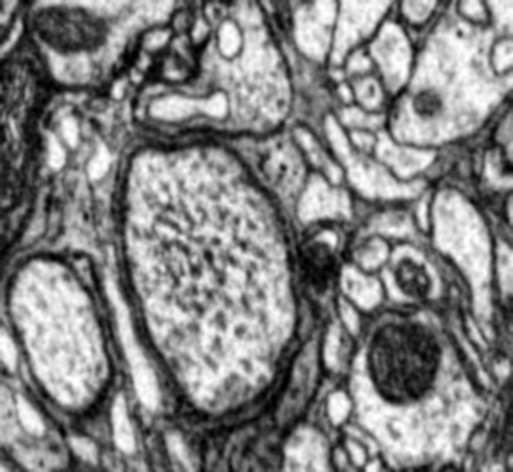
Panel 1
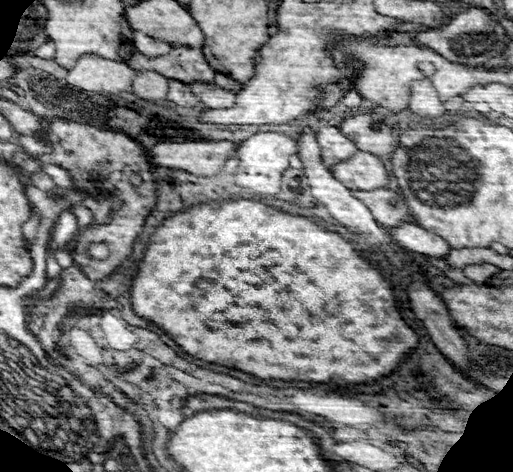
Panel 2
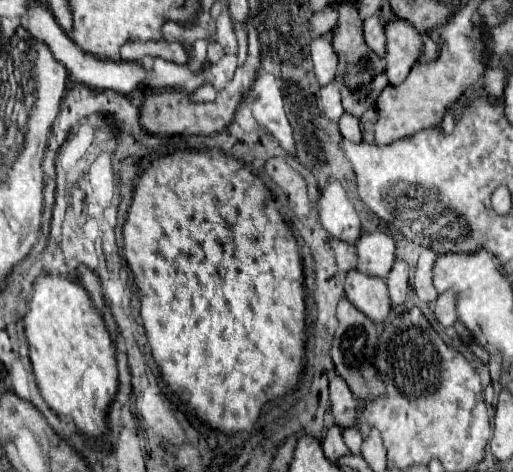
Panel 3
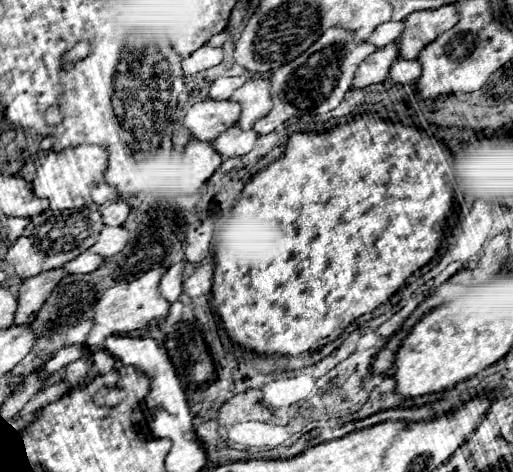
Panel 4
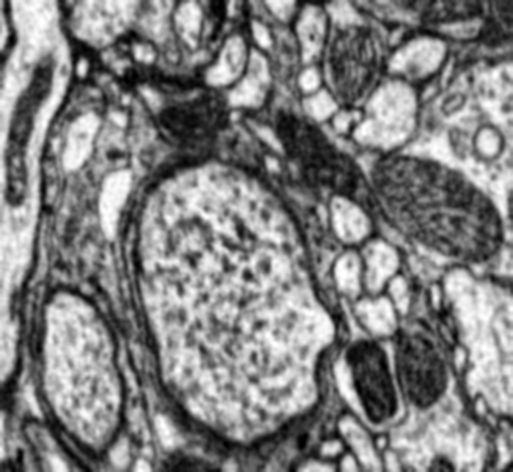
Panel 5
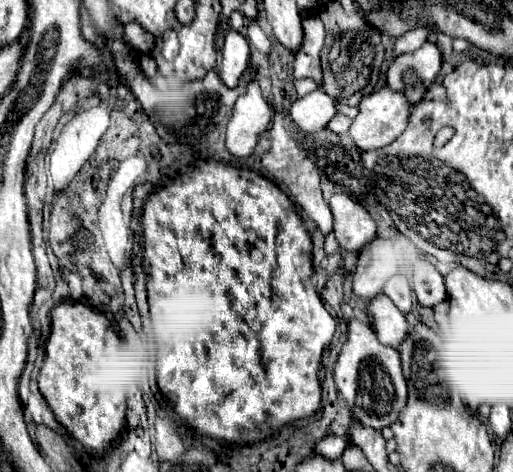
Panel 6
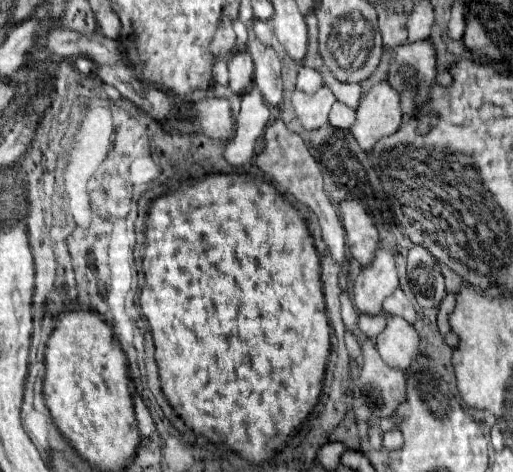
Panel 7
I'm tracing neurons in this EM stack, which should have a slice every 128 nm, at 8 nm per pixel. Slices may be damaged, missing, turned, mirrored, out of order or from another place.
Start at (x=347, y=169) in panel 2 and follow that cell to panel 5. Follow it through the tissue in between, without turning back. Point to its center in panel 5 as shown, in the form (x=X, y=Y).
(x=377, y=314)

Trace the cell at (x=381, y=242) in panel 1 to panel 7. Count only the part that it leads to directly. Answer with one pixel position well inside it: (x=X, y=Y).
(x=377, y=281)

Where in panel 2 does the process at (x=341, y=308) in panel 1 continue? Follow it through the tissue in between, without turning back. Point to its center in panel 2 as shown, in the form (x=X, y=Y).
(x=389, y=207)

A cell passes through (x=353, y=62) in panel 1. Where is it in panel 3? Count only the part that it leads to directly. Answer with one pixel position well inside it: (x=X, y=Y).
(x=374, y=29)

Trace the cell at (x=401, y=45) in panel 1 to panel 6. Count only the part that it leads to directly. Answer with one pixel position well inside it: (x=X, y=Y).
(x=412, y=73)

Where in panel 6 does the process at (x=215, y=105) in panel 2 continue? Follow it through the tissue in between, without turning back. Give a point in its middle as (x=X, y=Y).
(x=340, y=123)

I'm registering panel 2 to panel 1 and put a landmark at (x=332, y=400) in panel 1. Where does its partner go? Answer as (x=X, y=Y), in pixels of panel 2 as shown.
(x=436, y=257)

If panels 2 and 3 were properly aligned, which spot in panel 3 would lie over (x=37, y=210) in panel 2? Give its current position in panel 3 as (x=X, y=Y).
(x=165, y=35)

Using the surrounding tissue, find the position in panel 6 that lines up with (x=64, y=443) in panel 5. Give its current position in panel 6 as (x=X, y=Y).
(x=61, y=433)

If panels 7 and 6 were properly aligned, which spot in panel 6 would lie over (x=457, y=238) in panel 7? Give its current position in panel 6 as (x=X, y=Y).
(x=454, y=236)

